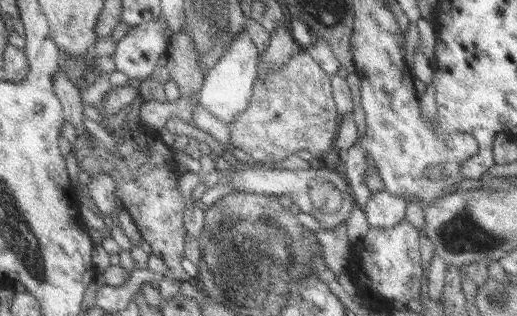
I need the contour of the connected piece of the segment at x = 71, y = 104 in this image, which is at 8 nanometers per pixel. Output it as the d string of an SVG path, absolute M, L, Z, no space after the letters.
M58 70L52 76L52 89L60 102L63 120L71 124L77 135L88 133L83 124L82 100L75 85Z

